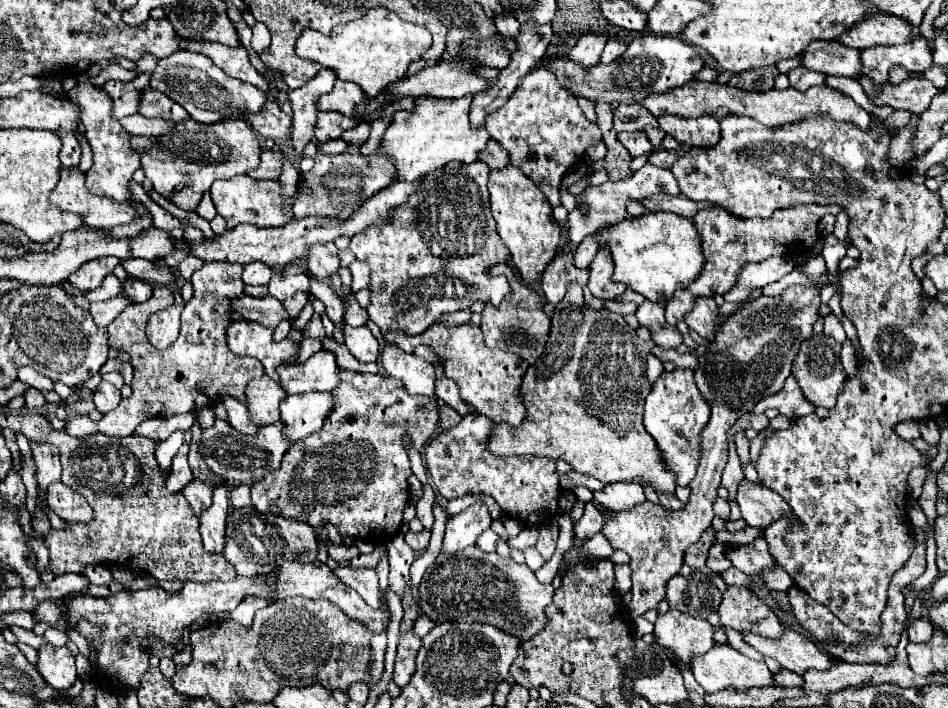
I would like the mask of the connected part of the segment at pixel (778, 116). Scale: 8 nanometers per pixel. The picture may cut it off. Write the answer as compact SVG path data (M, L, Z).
M692 80L688 82L690 86L680 94L680 88L676 90L668 90L664 94L650 94L648 98L644 98L640 104L654 116L682 116L682 118L698 118L704 114L710 114L714 118L724 118L728 114L738 114L738 116L750 116L758 122L762 122L764 126L784 126L790 122L798 122L802 116L806 114L828 114L832 120L844 120L844 122L852 122L862 130L870 128L870 120L872 114L868 114L864 108L860 108L852 98L840 94L838 90L830 88L830 86L814 86L808 92L800 92L800 90L792 90L792 88L784 88L784 90L766 90L764 94L752 94L748 90L736 90L734 86L728 84L718 84L718 82L704 82L704 80Z

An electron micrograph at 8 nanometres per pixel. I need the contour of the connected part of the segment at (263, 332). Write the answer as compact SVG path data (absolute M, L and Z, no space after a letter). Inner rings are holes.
M238 320L228 326L228 346L238 356L250 356L264 364L266 374L280 382L276 378L276 366L290 364L298 360L300 344L284 338L282 342L274 342L274 330L266 328L258 322Z

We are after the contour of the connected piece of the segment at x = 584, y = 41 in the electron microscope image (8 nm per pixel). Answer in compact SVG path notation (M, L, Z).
M588 34L588 36L582 36L578 40L578 44L570 50L568 58L584 68L592 68L600 62L600 54L604 50L604 44L606 44L606 38L604 36L596 36L596 34Z

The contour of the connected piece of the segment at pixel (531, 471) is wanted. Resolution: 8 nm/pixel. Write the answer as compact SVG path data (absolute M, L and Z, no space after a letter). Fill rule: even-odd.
M466 414L456 426L426 444L426 464L442 498L452 500L466 494L490 494L500 508L528 526L552 518L558 510L558 472L550 458L500 458L490 454L488 438L496 424L482 414Z

